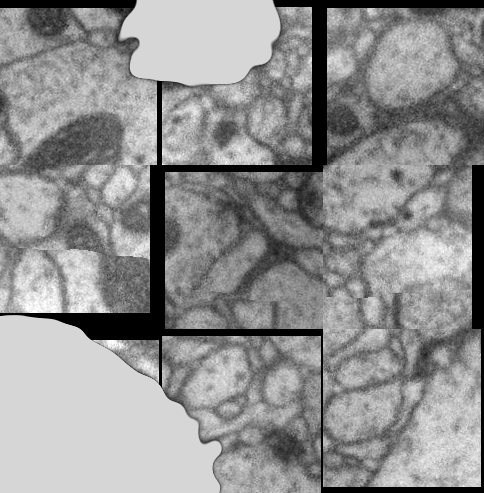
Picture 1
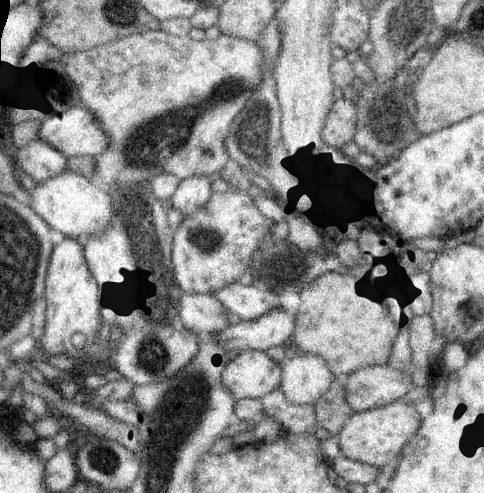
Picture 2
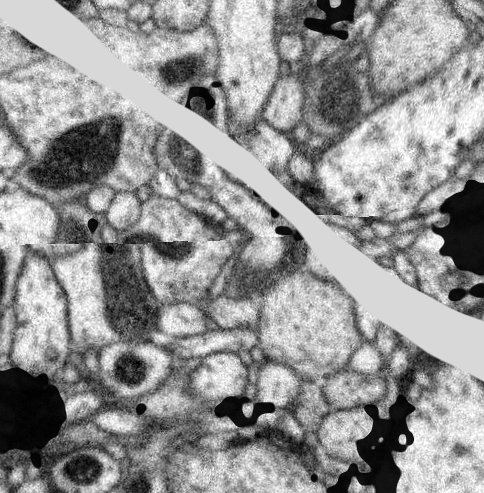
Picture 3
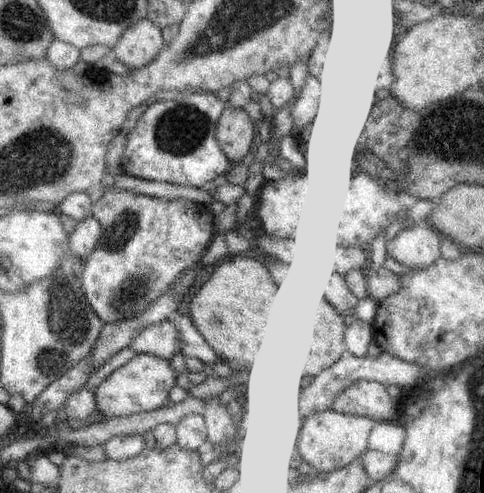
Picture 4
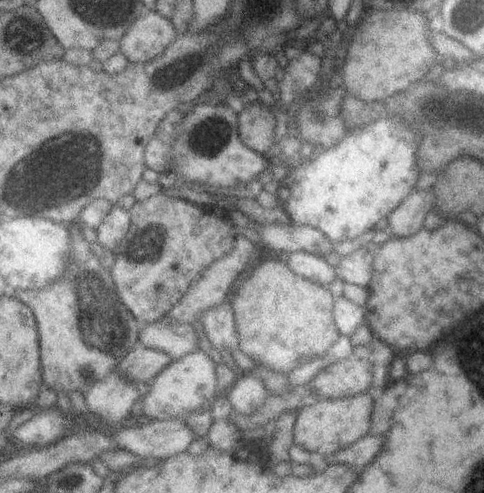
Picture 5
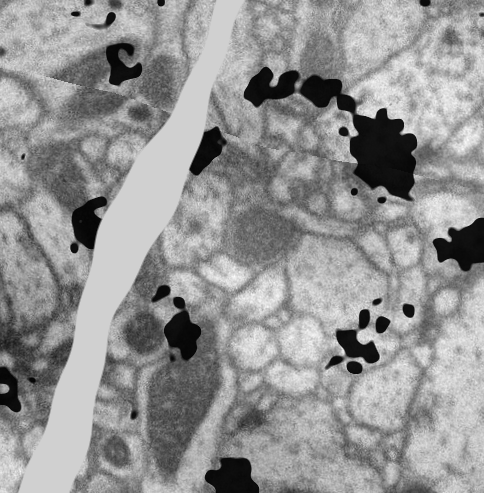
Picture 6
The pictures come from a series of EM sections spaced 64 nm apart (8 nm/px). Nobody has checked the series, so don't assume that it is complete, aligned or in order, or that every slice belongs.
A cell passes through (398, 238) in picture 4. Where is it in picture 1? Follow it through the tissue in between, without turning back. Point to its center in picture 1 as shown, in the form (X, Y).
(429, 202)

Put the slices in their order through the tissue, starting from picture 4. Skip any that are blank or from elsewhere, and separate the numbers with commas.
4, 5, 1, 3, 2, 6

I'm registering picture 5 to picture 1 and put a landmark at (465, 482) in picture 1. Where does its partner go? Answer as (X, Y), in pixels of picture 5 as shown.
(442, 484)

